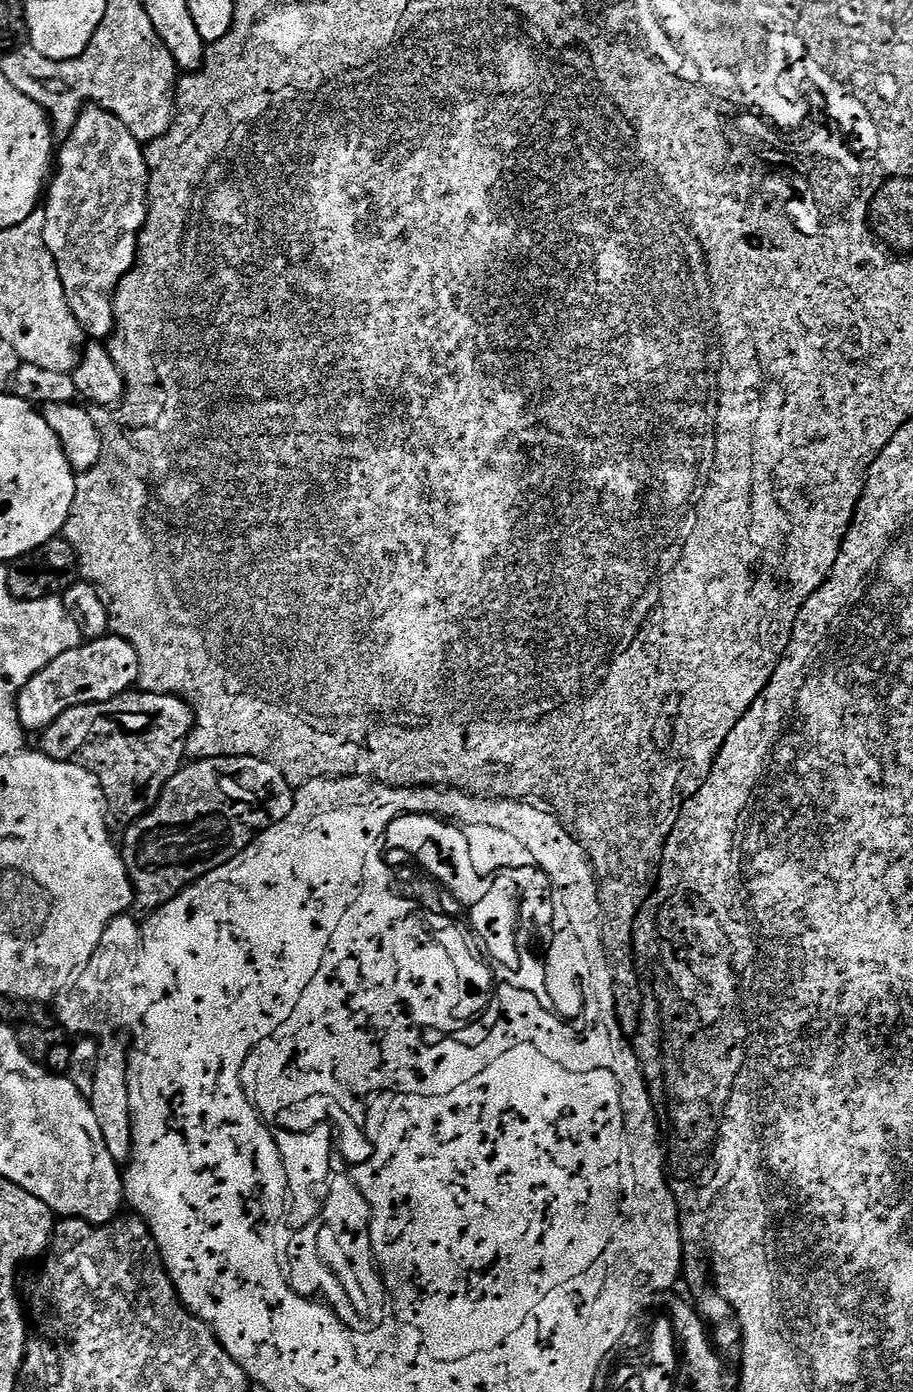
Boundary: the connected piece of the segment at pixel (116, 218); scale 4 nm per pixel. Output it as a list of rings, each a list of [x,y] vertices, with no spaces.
[[[85,107],[63,140],[64,145],[61,148],[59,145],[58,163],[46,192],[48,209],[42,212],[44,241],[56,260],[76,321],[93,341],[100,342],[111,337],[116,327],[116,288],[136,263],[140,232],[148,217],[148,163],[144,160],[145,149],[140,141],[130,134],[127,126],[113,112],[104,108]]]

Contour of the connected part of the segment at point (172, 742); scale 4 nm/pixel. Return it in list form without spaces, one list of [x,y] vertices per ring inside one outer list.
[[[129,690],[101,704],[66,710],[66,714],[44,729],[39,737],[39,747],[51,760],[67,760],[69,764],[80,764],[87,772],[93,772],[104,788],[111,827],[123,830],[156,805],[170,777],[180,771],[186,760],[188,735],[192,733],[193,723],[194,713],[181,697]]]

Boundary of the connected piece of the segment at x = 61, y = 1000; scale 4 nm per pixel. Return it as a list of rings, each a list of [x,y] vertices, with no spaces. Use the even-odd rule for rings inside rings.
[[[124,913],[110,922],[94,954],[77,973],[69,992],[60,993],[54,1001],[59,1024],[74,1036],[102,1039],[143,1023],[150,999],[140,978],[143,931],[139,921],[131,916]]]

